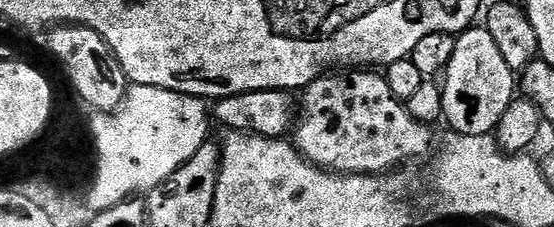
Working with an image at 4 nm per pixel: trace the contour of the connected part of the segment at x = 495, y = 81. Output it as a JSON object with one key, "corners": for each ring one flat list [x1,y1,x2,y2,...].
{"corners":[[469,27,456,37,454,59,450,59,448,68,442,77,444,90,443,120,448,121,448,129,462,135,495,134,506,107,518,93,518,77,502,59,494,35,487,27]]}

